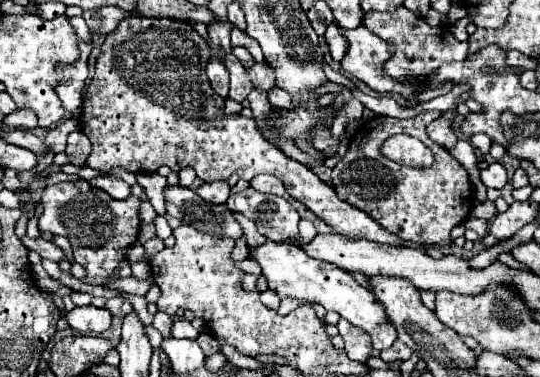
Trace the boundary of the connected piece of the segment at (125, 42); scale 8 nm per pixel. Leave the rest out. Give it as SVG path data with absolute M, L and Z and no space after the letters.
M130 16L124 18L112 34L106 36L90 86L86 88L82 116L78 120L80 128L92 144L92 152L86 158L86 166L108 172L112 166L122 166L134 174L156 172L160 166L168 166L174 172L182 168L194 168L202 182L228 180L230 174L238 174L242 180L252 180L256 174L272 174L280 178L286 186L286 192L312 210L320 220L324 220L336 234L352 240L372 240L386 246L404 246L404 242L376 224L368 214L358 208L342 202L330 184L324 184L310 168L288 158L276 146L260 136L254 122L246 116L228 116L224 114L224 98L218 96L204 72L204 66L210 58L208 42L188 24L170 18L144 18Z

